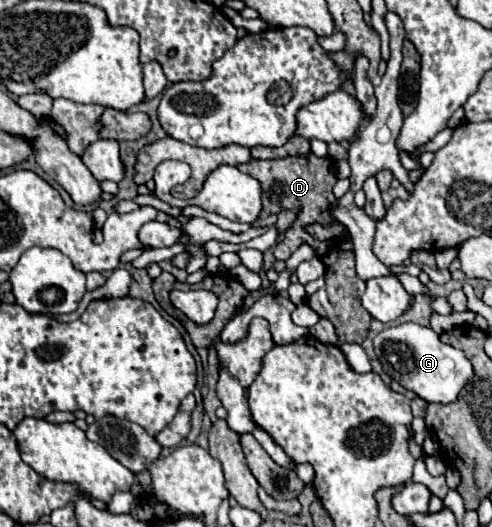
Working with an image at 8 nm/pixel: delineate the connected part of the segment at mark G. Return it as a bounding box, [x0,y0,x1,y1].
[374,323,474,403]

